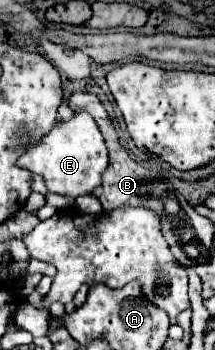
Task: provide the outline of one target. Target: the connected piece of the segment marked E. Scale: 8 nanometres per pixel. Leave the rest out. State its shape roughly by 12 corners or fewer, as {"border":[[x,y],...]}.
{"border":[[86,112],[58,122],[18,164],[48,194],[102,184],[104,136]]}

